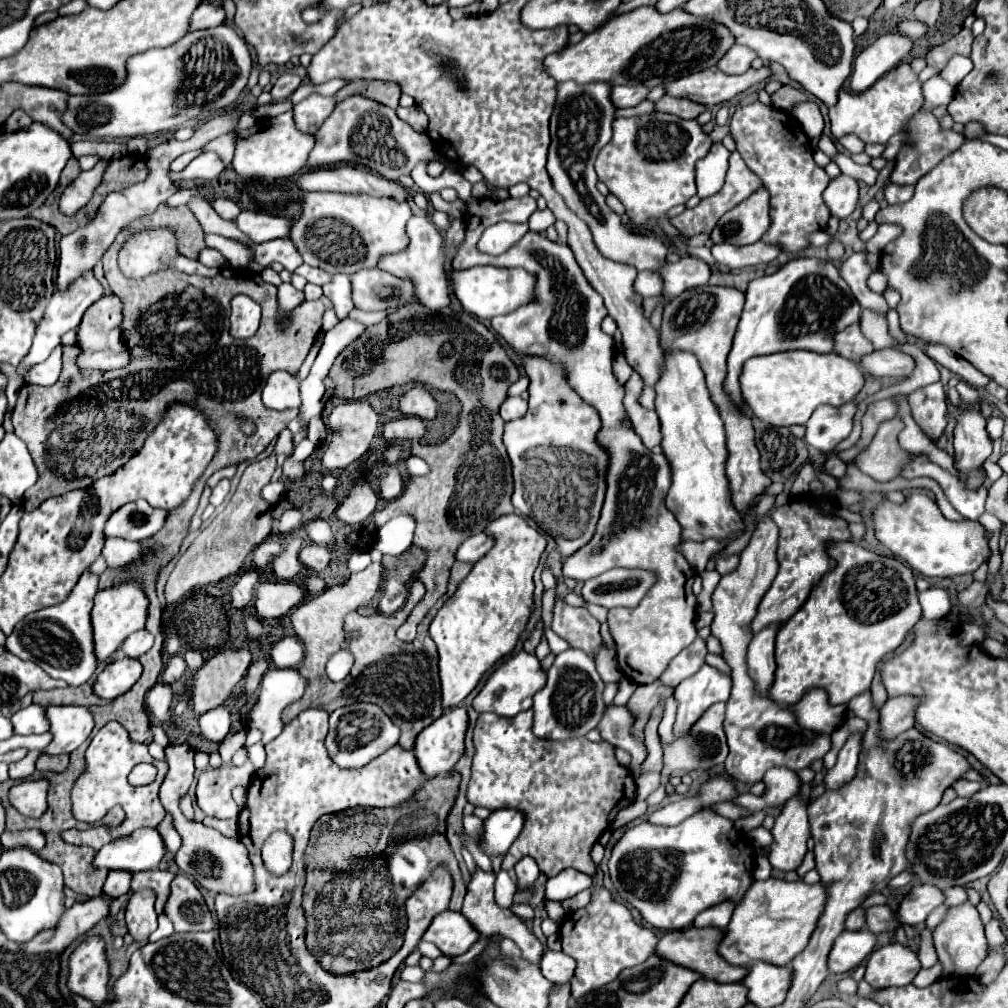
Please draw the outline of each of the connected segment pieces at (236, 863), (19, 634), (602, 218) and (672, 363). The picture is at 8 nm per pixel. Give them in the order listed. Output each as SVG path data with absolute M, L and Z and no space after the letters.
M176 824L176 830L182 836L182 846L176 852L176 864L188 878L214 894L236 896L256 890L254 866L248 858L246 846L238 838L226 838L218 830L204 824Z
M86 570L64 602L28 614L22 622L18 622L14 632L6 640L6 648L22 660L36 662L52 678L60 678L68 686L82 686L92 678L92 674L98 668L98 658L94 654L92 620L90 620L96 592L98 592L98 576Z
M574 82L558 84L556 106L550 116L552 142L548 148L546 170L552 178L554 188L564 196L568 208L574 210L590 226L590 232L602 256L634 266L636 270L658 270L664 278L664 296L674 298L688 288L706 284L712 270L706 262L694 256L682 256L676 264L668 264L668 248L660 240L630 232L622 224L622 218L606 206L604 196L596 188L598 176L594 172L594 160L600 148L604 148L612 138L612 122L618 110L616 106L612 106L612 102L608 102L608 90L612 90L612 86L608 86L606 82L590 82L588 86L576 86Z
M666 350L664 352L664 366L660 366L660 378L654 388L656 392L656 414L660 416L662 426L662 448L672 466L672 486L666 496L666 506L676 514L684 540L708 540L708 538L728 538L732 532L744 528L740 514L730 504L730 488L726 478L726 434L724 422L720 418L718 406L712 402L706 378L698 358L692 352L684 350Z

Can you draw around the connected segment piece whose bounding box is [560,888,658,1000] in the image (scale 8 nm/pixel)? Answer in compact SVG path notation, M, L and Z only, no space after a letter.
M594 888L592 902L586 908L580 908L564 918L560 930L562 952L576 960L576 972L572 978L572 998L582 998L584 994L606 986L608 982L616 980L624 968L642 964L648 956L656 950L656 934L640 924L634 922L630 910L612 900L606 888Z

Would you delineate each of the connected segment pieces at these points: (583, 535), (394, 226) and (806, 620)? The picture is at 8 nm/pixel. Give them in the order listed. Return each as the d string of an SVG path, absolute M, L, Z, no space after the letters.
M520 356L520 360L530 378L530 406L528 414L522 420L508 422L504 430L504 444L512 460L514 474L512 504L518 514L532 518L538 524L538 528L548 532L556 540L560 556L568 558L586 542L590 542L594 534L594 526L600 518L600 510L604 504L610 454L604 450L604 446L600 446L600 442L596 442L596 432L600 432L600 416L596 414L596 408L588 406L588 402L584 402L572 390L566 366L548 358Z
M306 192L302 200L302 214L292 222L290 240L298 248L300 256L308 266L326 270L328 274L354 274L356 270L374 268L382 254L400 252L408 246L408 236L404 232L408 218L412 216L406 202L396 202L394 198L380 198L368 194L340 194L340 192Z
M828 542L826 552L836 560L836 566L824 574L808 600L800 610L790 616L776 634L776 680L770 688L770 696L778 704L796 702L808 688L820 686L830 694L832 704L848 704L854 696L870 690L872 678L880 660L896 650L912 626L922 618L922 608L918 602L918 590L914 572L896 558L878 556L860 544L846 542Z

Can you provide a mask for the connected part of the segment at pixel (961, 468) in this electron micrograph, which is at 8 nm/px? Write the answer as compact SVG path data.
M962 408L954 430L954 466L968 490L984 484L982 464L992 454L992 440L986 432L986 420L972 408Z

